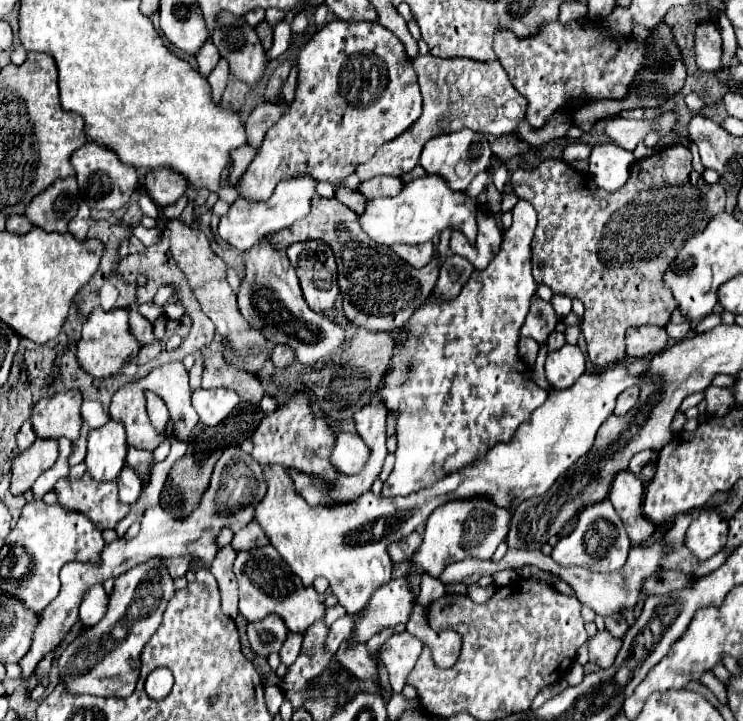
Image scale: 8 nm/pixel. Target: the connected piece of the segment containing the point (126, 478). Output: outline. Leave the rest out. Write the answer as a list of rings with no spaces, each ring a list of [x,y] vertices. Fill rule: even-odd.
[[[131,467],[123,469],[117,485],[119,485],[119,501],[121,503],[133,505],[139,499],[141,485],[139,485],[139,477],[135,477],[135,473],[131,473]]]

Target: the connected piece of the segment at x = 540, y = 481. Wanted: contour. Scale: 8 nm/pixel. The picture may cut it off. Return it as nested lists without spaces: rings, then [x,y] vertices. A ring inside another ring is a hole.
[[[617,365],[599,375],[585,373],[569,389],[551,391],[547,401],[519,427],[519,433],[515,433],[509,445],[495,445],[495,449],[491,449],[483,461],[471,465],[471,469],[451,473],[451,477],[439,481],[435,487],[421,489],[407,497],[387,499],[367,491],[363,497],[341,507],[311,507],[295,491],[285,467],[263,465],[267,493],[255,503],[253,521],[261,525],[269,543],[301,579],[303,587],[311,587],[317,577],[325,577],[331,585],[335,583],[335,595],[339,595],[341,605],[349,613],[359,611],[377,587],[391,581],[393,563],[387,553],[389,545],[409,537],[419,525],[425,525],[433,509],[453,499],[487,495],[497,505],[507,507],[515,499],[543,495],[565,469],[591,449],[597,429],[613,413],[617,395],[635,383],[637,375],[629,375],[625,365]],[[351,503],[361,503],[361,511]]]

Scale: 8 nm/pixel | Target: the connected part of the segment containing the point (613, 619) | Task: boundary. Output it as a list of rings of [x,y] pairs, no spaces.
[[[613,613],[611,617],[607,617],[607,619],[605,619],[605,627],[607,627],[607,631],[609,631],[613,637],[623,637],[623,635],[627,633],[627,629],[629,629],[623,613]]]

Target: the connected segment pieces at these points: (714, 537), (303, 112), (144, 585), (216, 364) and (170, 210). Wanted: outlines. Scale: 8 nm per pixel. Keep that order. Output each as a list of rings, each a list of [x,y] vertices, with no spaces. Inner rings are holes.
[[[717,511],[699,513],[687,529],[685,545],[699,559],[705,561],[719,553],[727,539],[727,519]]]
[[[333,19],[325,23],[323,29],[301,51],[299,89],[295,91],[291,109],[267,131],[255,161],[237,183],[239,197],[249,203],[267,201],[281,179],[295,175],[311,175],[317,181],[329,181],[337,185],[353,173],[357,163],[371,159],[379,145],[395,139],[411,123],[415,123],[419,113],[421,93],[415,71],[411,69],[411,61],[407,53],[403,53],[403,43],[383,25]]]
[[[151,557],[135,565],[115,579],[113,593],[109,595],[109,609],[91,633],[75,639],[59,657],[59,679],[71,693],[103,695],[103,697],[129,697],[135,689],[139,675],[139,653],[157,631],[167,601],[175,593],[173,579],[163,565],[163,557]]]
[[[205,353],[205,371],[201,387],[227,387],[237,391],[243,401],[259,403],[263,397],[263,385],[255,373],[239,369],[223,359],[223,355]]]
[[[186,196],[181,197],[177,203],[174,203],[173,205],[169,205],[169,207],[165,207],[163,209],[164,216],[167,219],[177,219],[179,218],[179,215],[183,212],[185,207],[189,204],[189,200]]]

